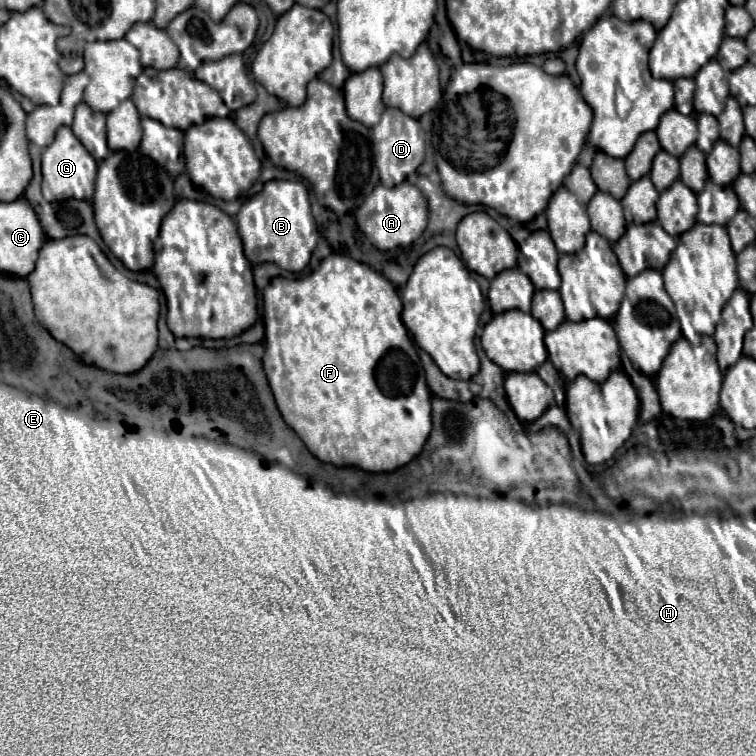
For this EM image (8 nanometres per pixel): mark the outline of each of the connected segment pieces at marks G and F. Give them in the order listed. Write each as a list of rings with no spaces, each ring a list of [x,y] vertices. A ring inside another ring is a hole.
[[[68,126],[58,128],[56,138],[46,150],[42,152],[42,194],[48,202],[54,200],[92,200],[94,194],[94,178],[96,178],[96,160],[88,154],[86,148],[82,148],[82,142],[74,138],[72,130]]]
[[[332,254],[320,262],[320,268],[312,274],[298,279],[274,278],[270,286],[263,292],[263,320],[265,325],[265,352],[263,367],[275,398],[278,410],[286,424],[302,438],[306,448],[322,462],[334,464],[334,466],[358,466],[366,472],[392,472],[404,464],[408,464],[414,456],[418,456],[430,436],[432,430],[432,418],[430,418],[430,390],[426,384],[424,368],[416,350],[416,344],[412,342],[406,326],[402,324],[403,305],[396,288],[376,270],[370,266],[352,260],[346,254]],[[266,318],[274,318],[272,324],[266,322]]]

